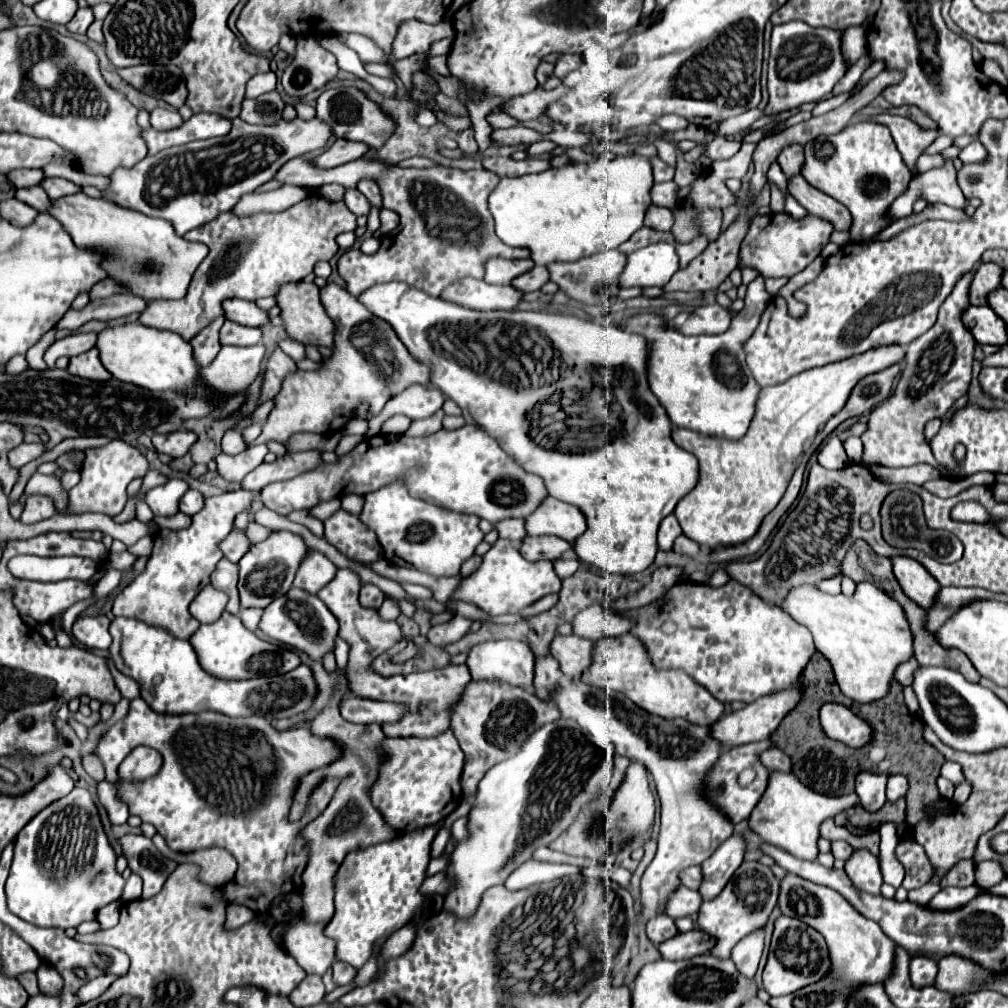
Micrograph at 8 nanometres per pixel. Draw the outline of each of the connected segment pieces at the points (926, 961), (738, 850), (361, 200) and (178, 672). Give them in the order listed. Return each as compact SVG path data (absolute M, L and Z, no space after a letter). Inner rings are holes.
M915 956L911 958L911 982L913 986L935 986L937 960Z
M733 834L729 840L725 840L725 844L721 844L721 848L717 848L717 852L713 852L709 860L701 864L703 882L697 892L703 900L713 900L725 888L733 872L741 866L743 854L745 842L741 836Z
M347 190L347 194L345 194L343 200L345 200L347 208L349 208L355 216L367 216L369 210L371 210L369 200L367 200L359 190Z
M115 618L111 622L113 644L109 654L117 670L139 684L141 698L161 714L197 714L203 710L221 712L227 716L263 716L267 720L289 718L305 712L317 686L307 666L299 666L281 676L261 676L251 680L219 680L207 674L195 656L195 650L187 640L177 640L163 628L147 626L133 618Z

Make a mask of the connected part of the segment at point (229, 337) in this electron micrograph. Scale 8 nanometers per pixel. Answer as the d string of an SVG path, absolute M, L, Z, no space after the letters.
M225 320L221 332L219 332L221 344L231 344L231 346L255 346L261 340L261 330L259 328L249 328L243 324L233 324L231 320Z

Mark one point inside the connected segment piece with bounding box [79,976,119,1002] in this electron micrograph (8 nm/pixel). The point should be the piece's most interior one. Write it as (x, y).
(94, 989)

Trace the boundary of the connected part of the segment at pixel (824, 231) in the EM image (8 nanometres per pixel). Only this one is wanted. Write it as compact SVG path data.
M781 212L771 216L755 216L751 220L749 232L745 236L745 244L741 244L741 260L739 268L749 266L759 270L763 278L791 278L797 272L805 270L829 244L829 236L833 232L833 224L829 220L823 220L819 216L805 216L801 220L795 220L793 216Z

